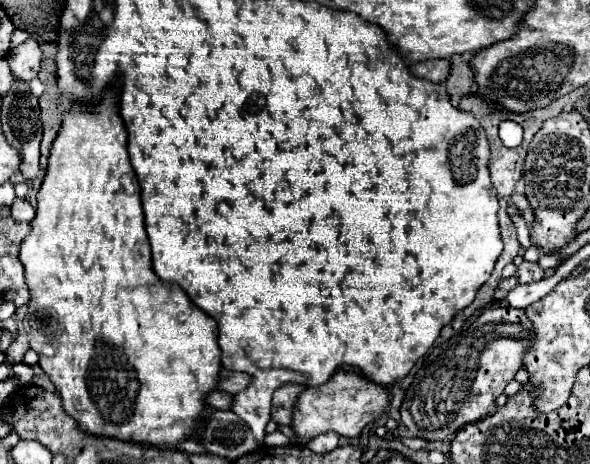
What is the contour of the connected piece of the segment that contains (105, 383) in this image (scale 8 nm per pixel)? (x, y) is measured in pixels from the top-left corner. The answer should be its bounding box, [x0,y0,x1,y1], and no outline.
[20,80,222,446]

